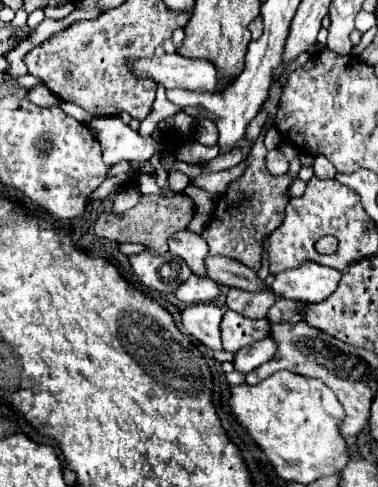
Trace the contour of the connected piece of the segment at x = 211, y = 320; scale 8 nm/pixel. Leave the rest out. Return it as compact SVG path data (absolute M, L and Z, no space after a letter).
M192 304L182 310L184 328L210 350L222 350L220 308L216 304Z

